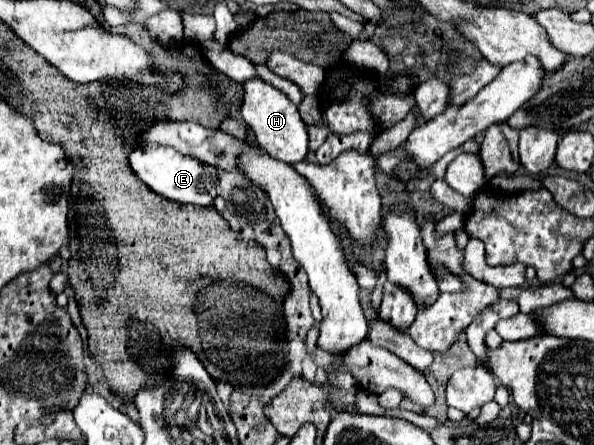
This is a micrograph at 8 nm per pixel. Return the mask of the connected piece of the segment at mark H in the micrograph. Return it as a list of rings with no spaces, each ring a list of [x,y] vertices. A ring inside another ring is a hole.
[[[262,79],[244,81],[244,99],[242,99],[242,119],[252,127],[256,143],[264,153],[274,159],[280,159],[288,165],[304,161],[308,155],[308,131],[306,123],[300,119],[298,107],[276,87]]]

